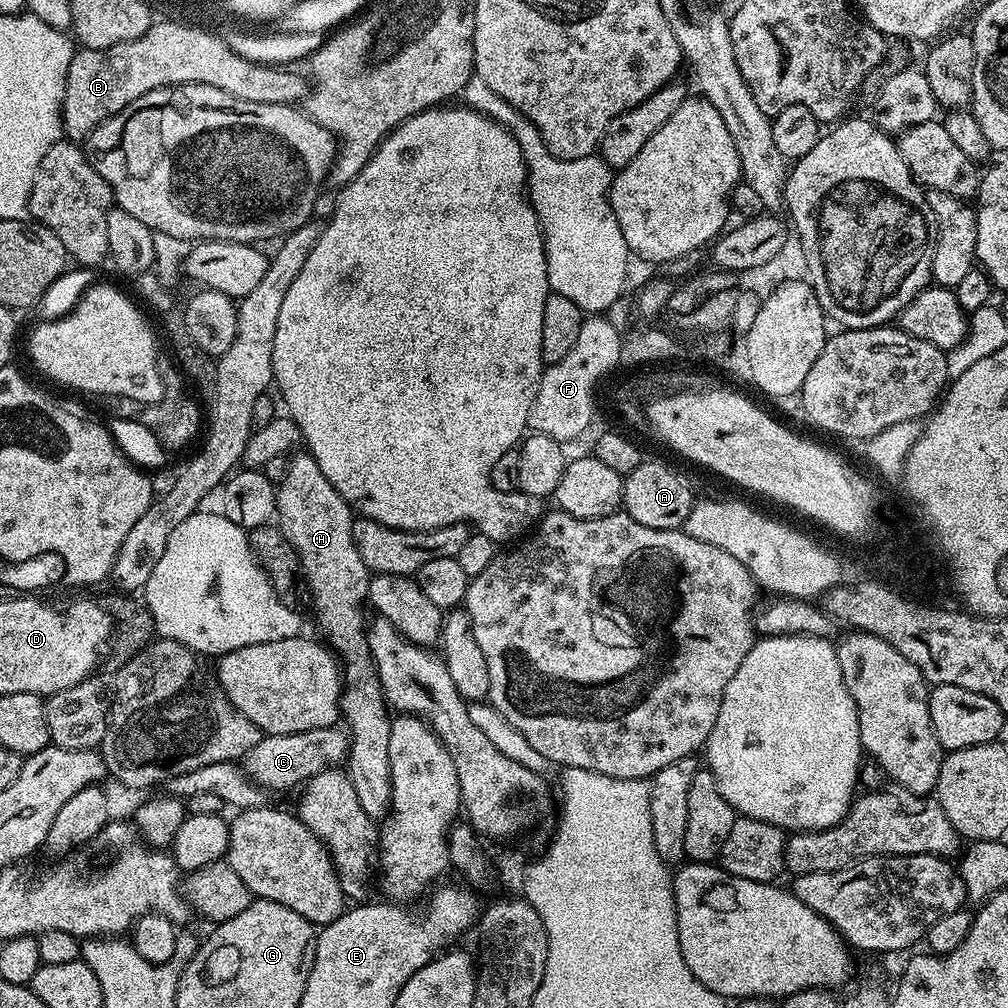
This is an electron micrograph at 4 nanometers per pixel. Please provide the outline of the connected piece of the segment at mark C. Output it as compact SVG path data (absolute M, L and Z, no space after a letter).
M340 726L306 730L302 734L261 735L258 746L254 746L254 750L242 758L242 767L254 783L269 793L284 792L287 788L299 789L327 768L343 765L348 758L349 743L349 733Z

